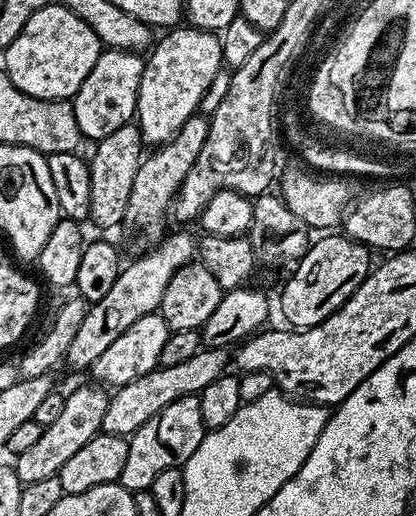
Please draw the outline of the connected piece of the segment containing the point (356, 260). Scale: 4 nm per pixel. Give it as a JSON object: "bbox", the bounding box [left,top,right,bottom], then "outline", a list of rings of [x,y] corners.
{"bbox":[277,234,373,329],"outline":[[[323,234],[319,241],[312,243],[302,258],[290,270],[291,277],[283,288],[283,293],[277,300],[277,308],[283,311],[292,329],[312,328],[329,314],[333,314],[359,289],[361,282],[371,272],[373,267],[372,249],[366,244],[351,239],[346,234]]]}

